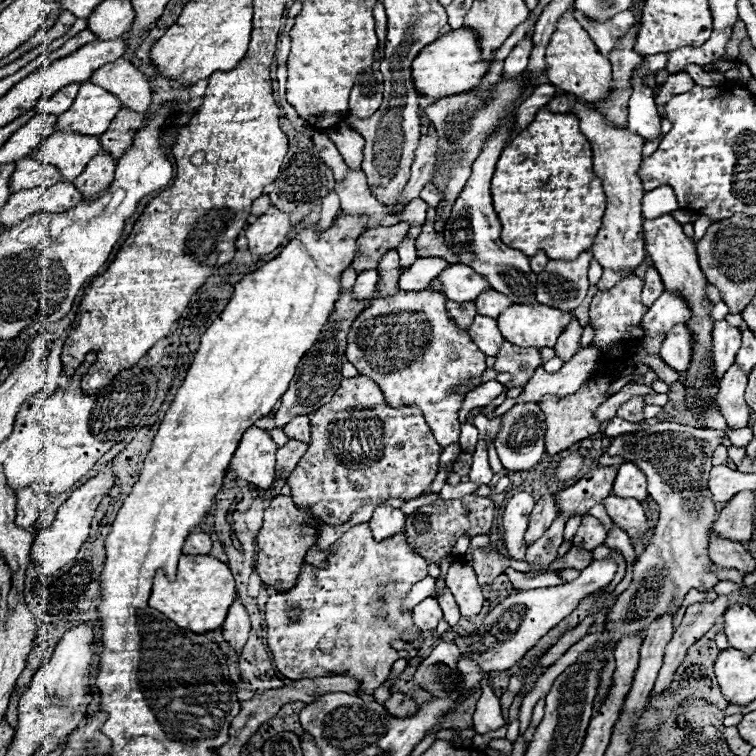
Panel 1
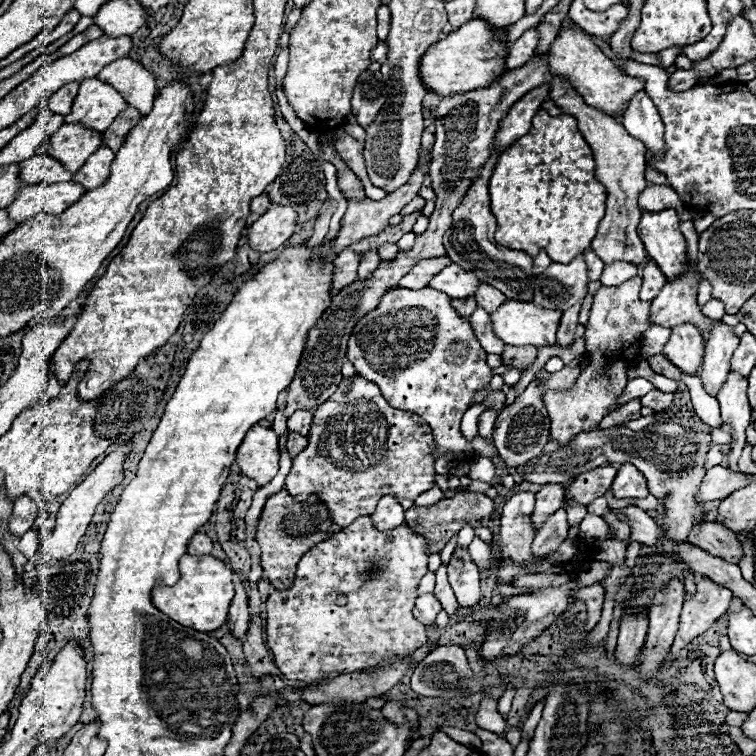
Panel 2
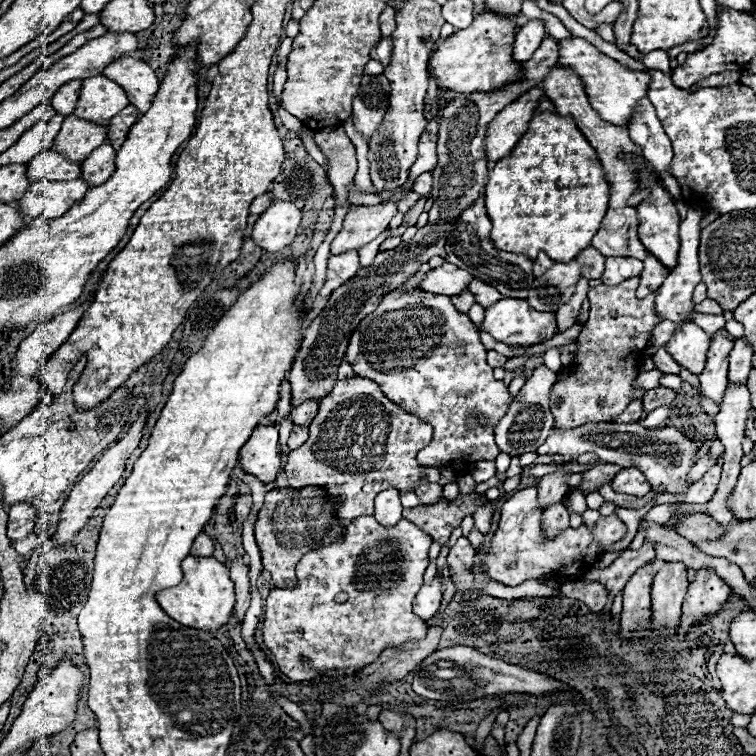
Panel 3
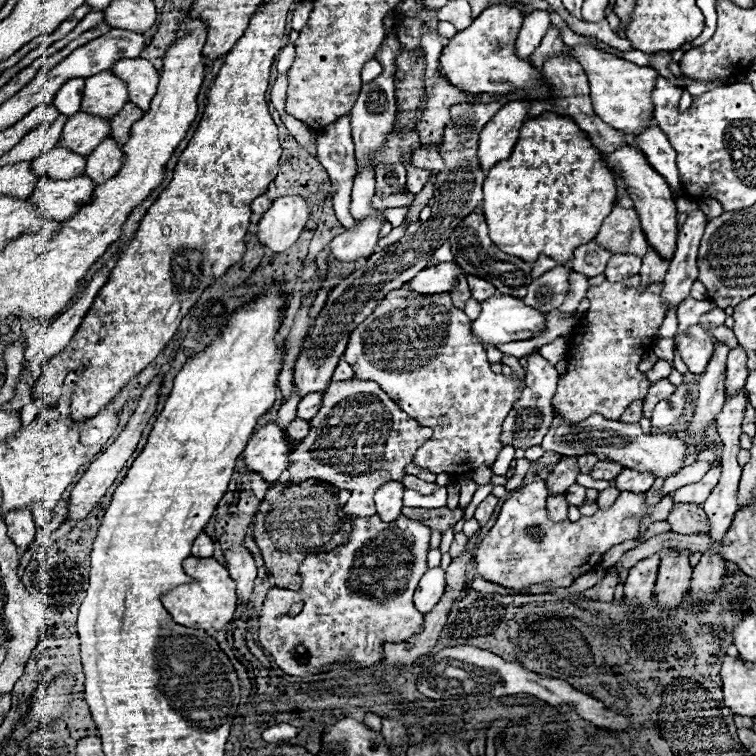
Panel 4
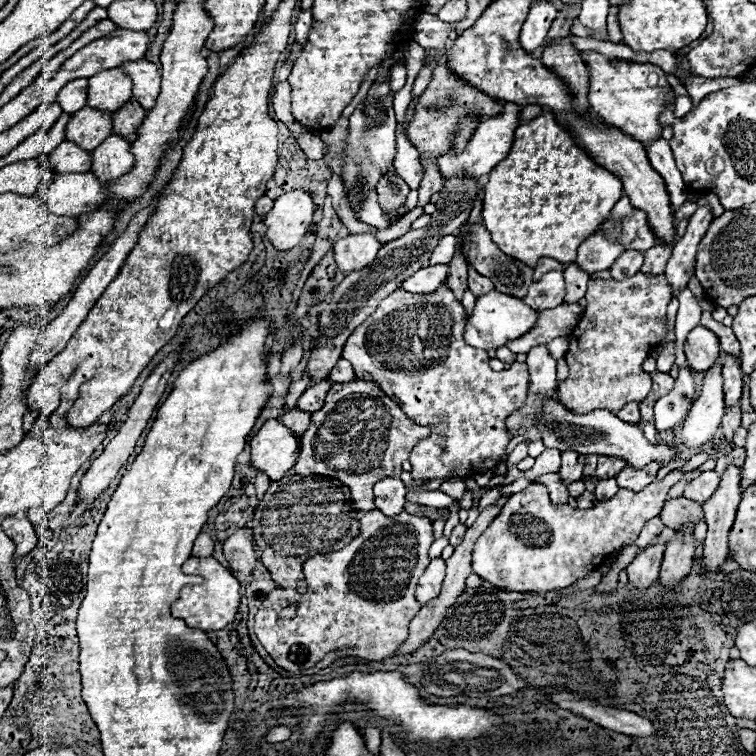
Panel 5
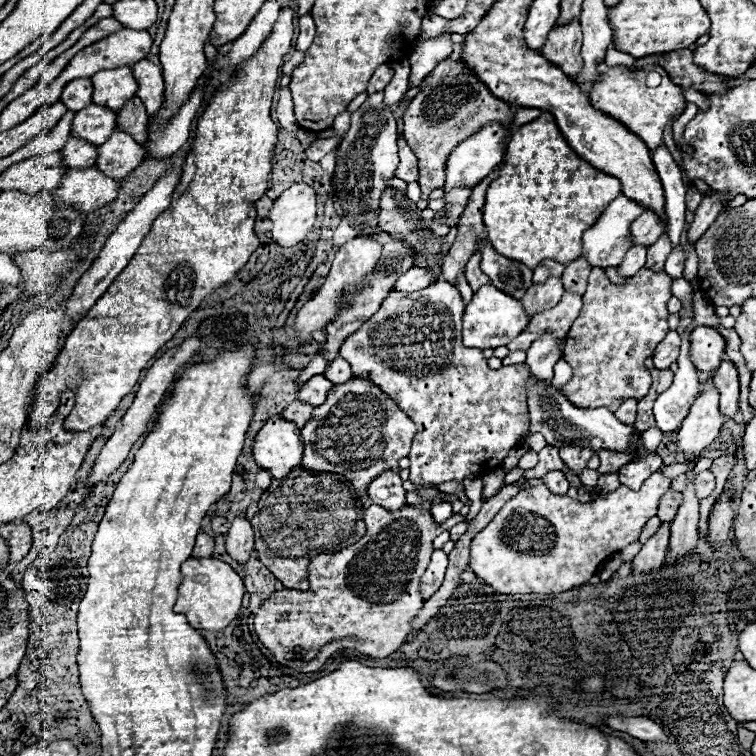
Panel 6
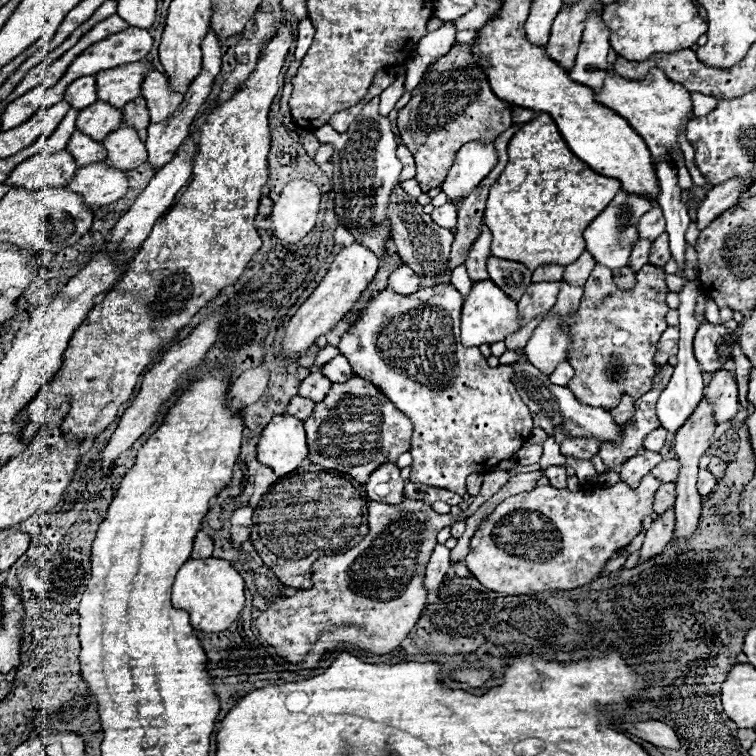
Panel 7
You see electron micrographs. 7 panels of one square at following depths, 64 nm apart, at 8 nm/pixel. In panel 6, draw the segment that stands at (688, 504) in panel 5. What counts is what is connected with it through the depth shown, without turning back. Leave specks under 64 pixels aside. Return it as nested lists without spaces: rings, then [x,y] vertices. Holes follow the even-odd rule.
[[[668,488],[668,492],[664,492],[662,498],[660,498],[660,502],[658,502],[658,518],[662,522],[674,520],[676,508],[678,508],[680,500],[682,500],[682,494],[680,492],[674,492],[672,488]]]

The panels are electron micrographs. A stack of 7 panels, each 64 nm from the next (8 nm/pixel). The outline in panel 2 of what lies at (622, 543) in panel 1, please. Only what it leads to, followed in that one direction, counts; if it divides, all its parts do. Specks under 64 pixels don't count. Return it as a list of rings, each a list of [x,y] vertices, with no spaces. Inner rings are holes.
[[[612,512],[610,518],[604,518],[604,520],[616,528],[616,536],[614,536],[614,538],[618,538],[618,540],[626,540],[626,538],[628,538],[628,534],[630,534],[630,526],[628,526],[626,522],[620,522],[620,520],[616,518],[614,512]]]

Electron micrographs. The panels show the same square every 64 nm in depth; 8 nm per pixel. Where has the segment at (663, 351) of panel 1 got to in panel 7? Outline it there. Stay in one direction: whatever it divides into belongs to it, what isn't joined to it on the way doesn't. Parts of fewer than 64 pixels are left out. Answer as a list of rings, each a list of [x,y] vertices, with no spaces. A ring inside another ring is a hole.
[[[702,324],[694,336],[694,356],[704,372],[718,372],[734,350],[734,332],[722,324]]]

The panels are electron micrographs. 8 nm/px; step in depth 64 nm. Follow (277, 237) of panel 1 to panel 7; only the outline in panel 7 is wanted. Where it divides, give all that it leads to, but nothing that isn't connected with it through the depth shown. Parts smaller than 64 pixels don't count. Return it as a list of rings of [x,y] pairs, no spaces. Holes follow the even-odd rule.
[[[304,178],[292,180],[280,194],[270,214],[274,222],[274,234],[284,242],[298,242],[316,224],[320,208],[320,188]]]

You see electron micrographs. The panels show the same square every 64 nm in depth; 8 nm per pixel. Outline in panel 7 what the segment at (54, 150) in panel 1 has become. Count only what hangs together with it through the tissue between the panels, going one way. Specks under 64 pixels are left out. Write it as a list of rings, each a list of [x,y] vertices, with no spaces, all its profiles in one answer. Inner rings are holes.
[[[96,100],[96,104],[80,110],[76,126],[94,140],[104,140],[112,130],[122,126],[122,110],[110,106],[108,102]]]

